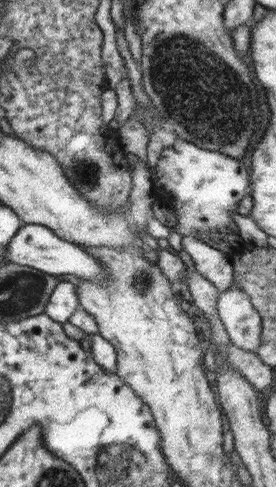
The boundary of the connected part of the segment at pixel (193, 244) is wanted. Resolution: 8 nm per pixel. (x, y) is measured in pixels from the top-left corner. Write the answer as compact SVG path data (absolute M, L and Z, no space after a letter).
M194 236L182 237L181 245L183 250L192 257L198 273L214 284L219 295L230 290L234 279L233 267L228 255L208 246Z

